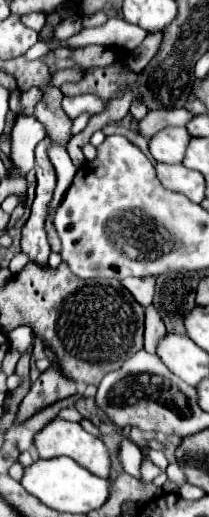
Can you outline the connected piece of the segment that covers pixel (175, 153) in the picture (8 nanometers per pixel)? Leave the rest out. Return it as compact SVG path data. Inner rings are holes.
M164 128L158 136L150 138L150 154L156 162L180 164L184 160L190 134L186 128Z

